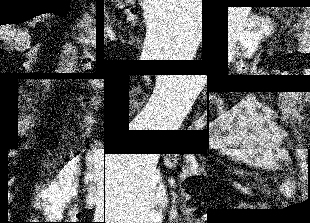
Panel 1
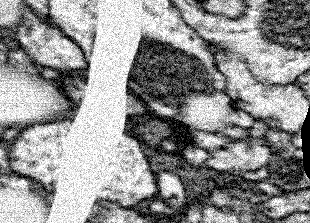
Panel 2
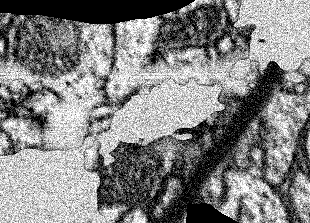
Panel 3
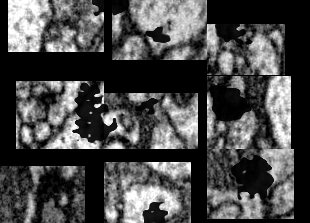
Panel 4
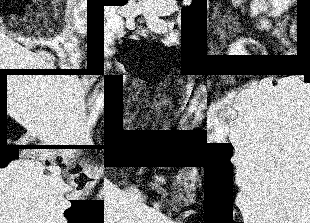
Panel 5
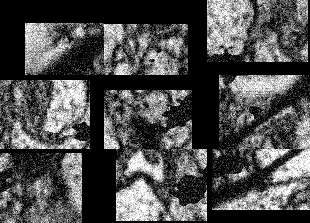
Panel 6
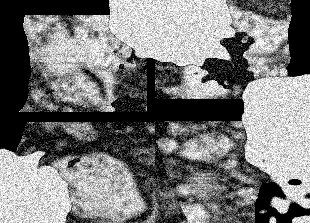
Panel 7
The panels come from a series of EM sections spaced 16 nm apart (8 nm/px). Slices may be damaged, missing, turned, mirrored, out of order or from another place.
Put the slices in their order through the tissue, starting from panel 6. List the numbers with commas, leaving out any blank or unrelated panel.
6, 7, 4, 2, 5, 1, 3

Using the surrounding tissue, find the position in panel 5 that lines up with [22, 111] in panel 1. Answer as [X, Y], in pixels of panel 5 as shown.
[37, 33]

